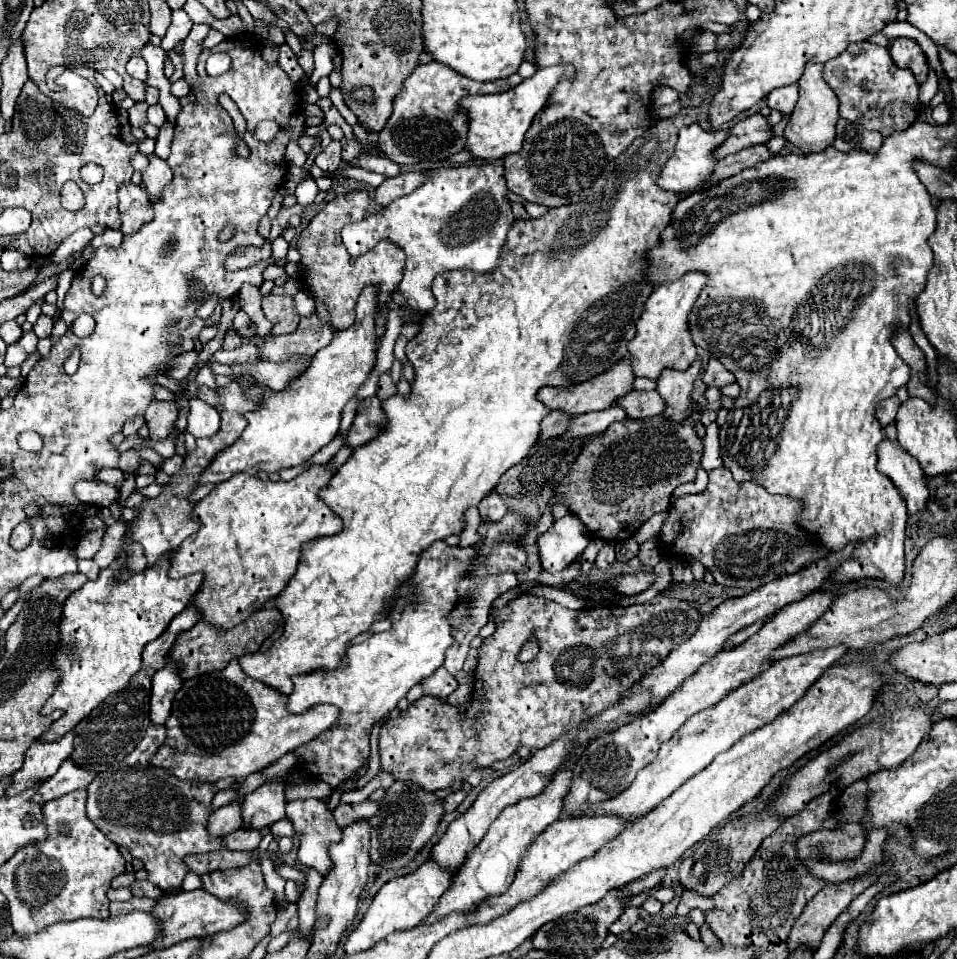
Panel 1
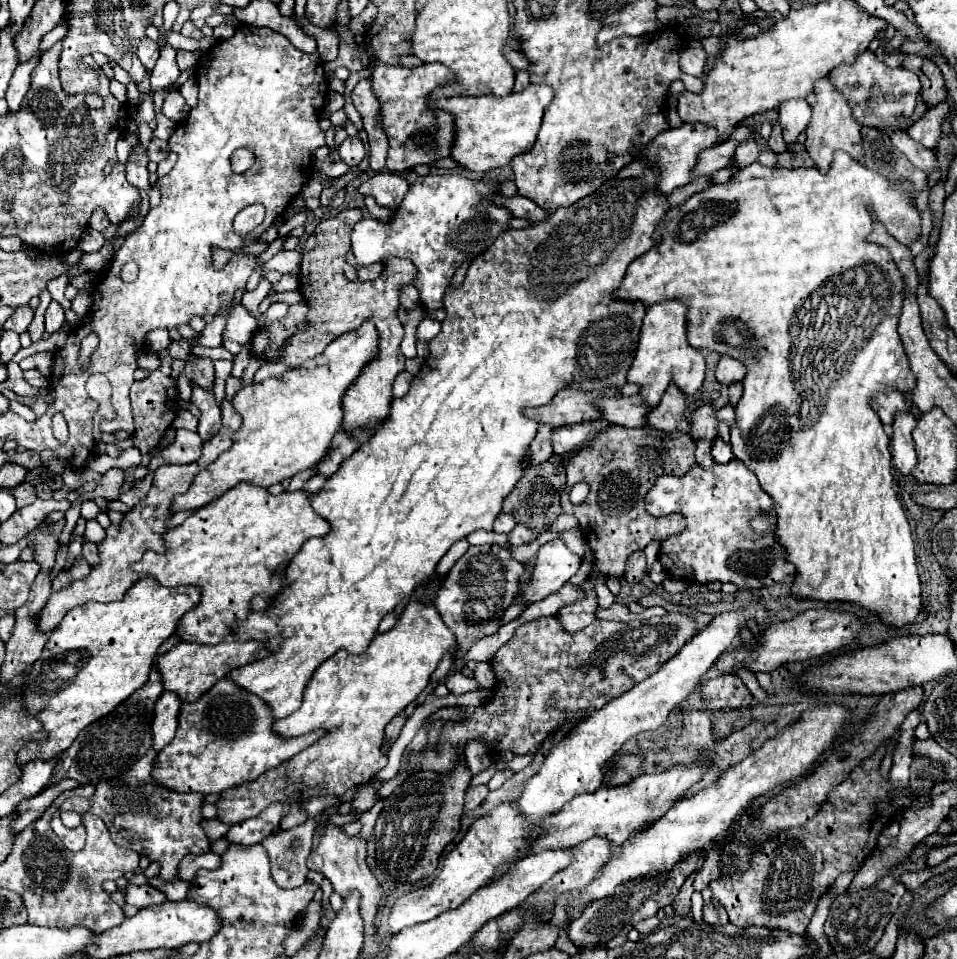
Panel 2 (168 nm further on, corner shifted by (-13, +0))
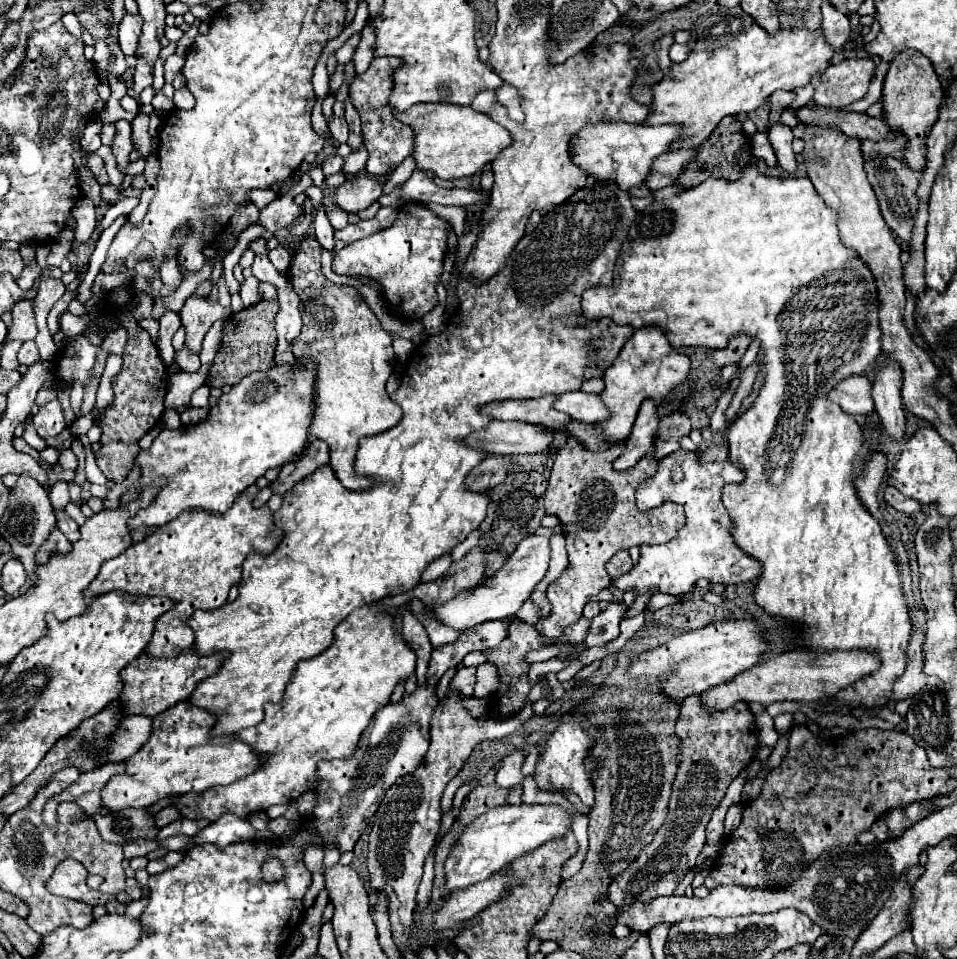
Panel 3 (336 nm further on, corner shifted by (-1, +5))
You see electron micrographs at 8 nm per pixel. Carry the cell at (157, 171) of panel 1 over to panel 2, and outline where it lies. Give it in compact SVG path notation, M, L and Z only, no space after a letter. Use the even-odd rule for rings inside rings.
M152 138L150 140L150 144L148 144L148 156L150 156L150 160L160 162L160 160L164 160L168 156L168 152L170 152L168 142L158 140L158 138Z

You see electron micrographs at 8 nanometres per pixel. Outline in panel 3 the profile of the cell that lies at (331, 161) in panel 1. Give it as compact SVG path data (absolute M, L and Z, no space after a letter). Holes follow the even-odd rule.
M332 117L332 119L328 121L328 129L330 129L330 133L334 135L334 139L336 139L338 143L346 143L346 141L348 141L348 125L346 125L344 117L342 117L342 119Z

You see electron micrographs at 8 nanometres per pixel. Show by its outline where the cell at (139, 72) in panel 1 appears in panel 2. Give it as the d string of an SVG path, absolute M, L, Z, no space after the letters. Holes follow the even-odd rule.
M142 38L140 46L138 46L138 58L140 58L140 62L142 62L148 70L152 70L154 64L156 64L156 60L158 60L158 56L160 56L158 44L156 44L154 40L150 40L150 38Z

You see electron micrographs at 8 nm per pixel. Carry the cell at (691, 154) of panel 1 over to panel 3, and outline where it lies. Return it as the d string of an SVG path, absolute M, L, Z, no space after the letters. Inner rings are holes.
M608 123L608 125L588 125L572 141L574 163L582 167L596 179L614 179L620 189L630 191L642 185L650 171L652 161L670 149L670 145L680 137L682 125L632 125L632 123Z

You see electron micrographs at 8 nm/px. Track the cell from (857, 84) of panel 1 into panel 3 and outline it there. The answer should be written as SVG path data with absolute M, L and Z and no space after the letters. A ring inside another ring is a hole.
M850 57L838 65L830 65L824 73L814 75L810 81L814 87L814 103L822 105L822 107L846 107L854 101L860 101L862 97L866 97L872 75L874 75L874 61L872 59Z

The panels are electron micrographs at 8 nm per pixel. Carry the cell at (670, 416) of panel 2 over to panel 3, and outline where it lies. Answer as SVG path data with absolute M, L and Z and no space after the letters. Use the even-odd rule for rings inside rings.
M644 401L640 405L638 417L636 417L634 427L632 427L632 433L630 433L630 437L626 441L626 451L624 451L624 455L620 455L614 461L614 469L628 469L628 467L636 465L646 453L654 451L660 419L662 417L658 413L656 403Z

